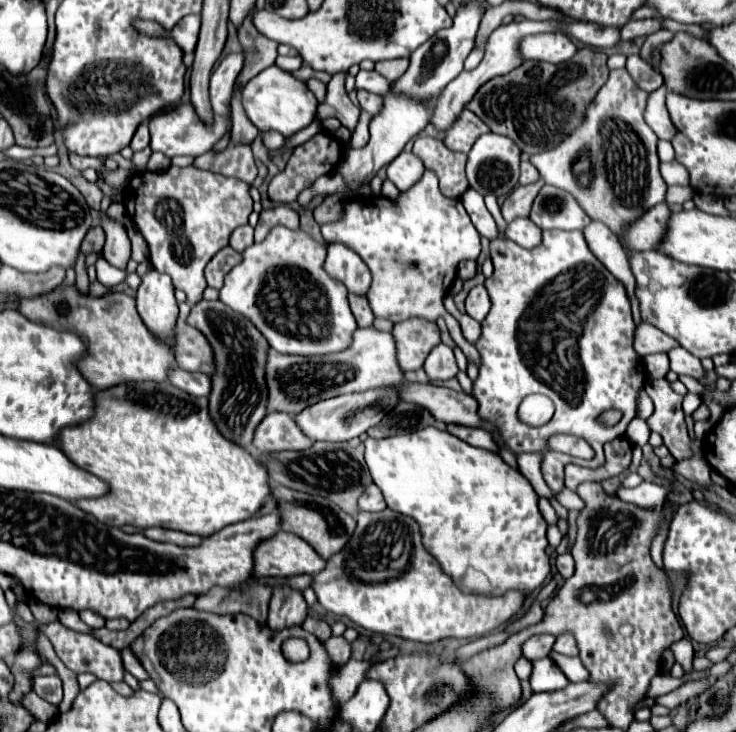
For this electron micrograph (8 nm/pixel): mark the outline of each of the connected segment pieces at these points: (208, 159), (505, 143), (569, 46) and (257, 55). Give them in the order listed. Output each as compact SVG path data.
M228 141L228 147L224 151L208 151L204 155L200 155L194 161L196 167L200 169L210 169L210 171L218 171L224 175L232 175L236 179L248 181L248 185L252 185L252 181L256 179L256 163L250 151L250 145L246 143L232 143Z
M486 133L484 137L480 137L472 151L468 153L468 165L466 165L466 173L468 173L468 183L472 189L476 189L482 195L496 195L496 197L506 197L508 193L512 193L518 187L518 177L520 177L520 149L516 147L516 143L504 135L496 135L496 133Z
M536 33L520 41L520 57L524 61L562 63L572 59L576 45L562 33Z
M246 17L246 21L244 21L244 25L240 27L240 31L238 31L238 37L240 37L242 53L244 53L244 67L242 67L242 71L240 71L240 75L238 75L238 79L236 79L238 89L236 89L236 93L232 95L232 109L242 107L242 101L240 101L240 91L242 91L242 87L244 87L252 77L256 77L262 69L274 65L274 61L276 61L276 47L278 47L274 41L266 39L264 35L260 35L260 33L252 27L252 23L250 23L248 17Z

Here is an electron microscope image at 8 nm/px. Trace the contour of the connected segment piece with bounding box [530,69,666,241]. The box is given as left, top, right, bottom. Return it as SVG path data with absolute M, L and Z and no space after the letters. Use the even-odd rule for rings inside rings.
M626 69L610 71L606 85L588 107L584 125L580 125L580 129L566 137L558 147L536 153L530 159L548 185L568 191L590 219L608 225L620 241L624 241L624 227L640 219L650 207L662 203L666 195L666 183L660 175L656 155L658 137L644 121L646 99L648 93L634 83ZM582 153L590 157L594 169L594 177L588 187L582 187L572 173L572 165Z

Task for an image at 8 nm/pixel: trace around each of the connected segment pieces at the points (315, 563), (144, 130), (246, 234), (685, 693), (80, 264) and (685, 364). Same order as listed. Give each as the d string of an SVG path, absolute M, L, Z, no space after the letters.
M282 529L270 539L260 541L254 551L256 577L292 577L300 573L316 575L324 565L326 561L304 539Z
M142 123L142 125L136 129L134 137L132 137L130 149L132 149L132 151L142 151L142 149L146 149L148 145L150 145L150 133L148 133L148 125L146 125L146 123Z
M242 225L242 227L234 229L234 233L230 235L230 247L236 249L238 253L242 253L252 243L254 243L254 229L250 225Z
M714 677L686 683L686 685L682 685L680 689L676 689L676 691L672 691L672 693L668 693L668 695L658 697L656 703L658 703L658 705L664 705L664 707L670 707L670 709L672 709L672 707L678 707L680 703L688 701L690 697L694 697L694 695L698 695L702 689L706 689L706 687L712 683L712 679L714 679Z
M80 251L75 266L76 287L78 287L82 293L88 293L88 273L85 267L85 258L85 255Z
M676 347L668 353L670 357L670 369L678 375L690 375L694 379L702 379L704 377L704 367L700 365L700 359L694 357L692 353L688 353L682 347Z

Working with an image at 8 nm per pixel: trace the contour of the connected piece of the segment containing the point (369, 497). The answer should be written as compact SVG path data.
M372 483L360 497L360 509L362 511L380 511L380 509L386 509L386 503L384 503L384 497L382 497L382 491Z

